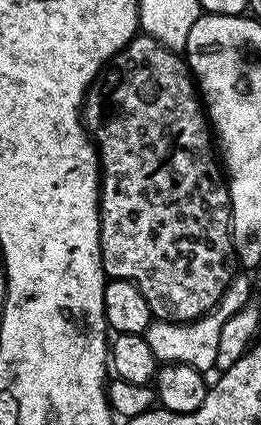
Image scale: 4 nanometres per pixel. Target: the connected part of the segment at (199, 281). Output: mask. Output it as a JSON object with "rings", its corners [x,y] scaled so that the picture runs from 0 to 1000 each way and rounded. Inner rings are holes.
{"rings":[[[529,78],[513,82],[502,99],[494,99],[441,136],[418,141],[402,165],[391,167],[387,174],[360,186],[356,198],[341,202],[337,214],[326,216],[326,240],[310,254],[310,278],[330,308],[341,311],[372,348],[372,372],[387,388],[387,628],[402,638],[406,649],[414,649],[418,656],[490,656],[498,666],[521,671],[533,680],[533,689],[548,689],[548,699],[571,720],[575,744],[582,744],[590,753],[632,751],[644,760],[736,760],[739,753],[759,751],[766,741],[805,739],[805,734],[820,729],[812,722],[858,699],[862,682],[874,680],[877,664],[893,656],[893,628],[900,631],[893,539],[874,513],[862,513],[877,501],[877,445],[870,421],[854,409],[851,395],[839,391],[835,376],[824,372],[824,336],[808,325],[808,299],[793,287],[793,273],[778,259],[778,245],[762,231],[755,200],[739,184],[739,172],[724,162],[724,151],[709,146],[705,136],[697,136],[682,122],[632,111],[605,94],[586,92],[563,80]],[[663,506],[847,506],[847,515],[674,515]]]}

